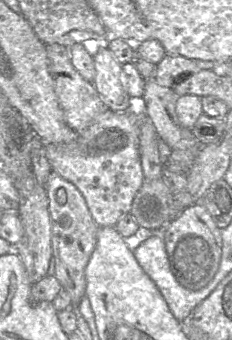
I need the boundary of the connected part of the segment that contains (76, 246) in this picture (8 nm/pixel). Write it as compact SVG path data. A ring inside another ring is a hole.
M52 170L44 187L49 199L52 225L52 256L55 259L54 276L70 295L72 307L76 309L82 298L86 296L85 268L96 247L99 226L94 222L85 198L73 183ZM60 188L66 191L65 204L59 204L56 199L56 193Z

